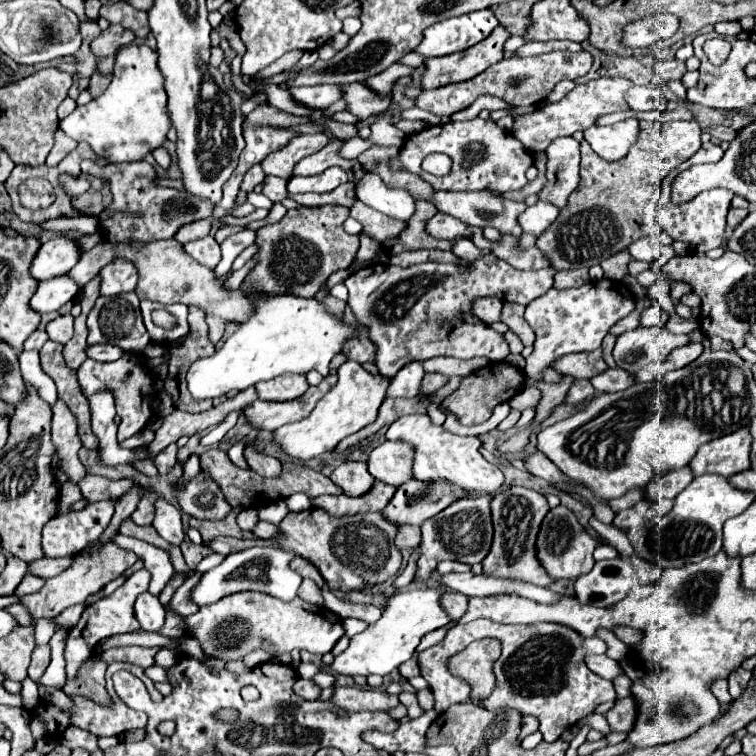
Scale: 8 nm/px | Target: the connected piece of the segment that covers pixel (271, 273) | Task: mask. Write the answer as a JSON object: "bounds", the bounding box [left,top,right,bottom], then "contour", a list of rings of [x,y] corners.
{"bounds":[241,205,359,297],"contour":[[[323,205],[323,221],[283,219],[275,225],[257,231],[259,263],[247,275],[241,291],[253,297],[255,293],[293,293],[301,297],[315,297],[321,283],[339,269],[347,269],[357,255],[359,235],[349,235],[343,229],[343,221],[349,217],[347,207]]]}

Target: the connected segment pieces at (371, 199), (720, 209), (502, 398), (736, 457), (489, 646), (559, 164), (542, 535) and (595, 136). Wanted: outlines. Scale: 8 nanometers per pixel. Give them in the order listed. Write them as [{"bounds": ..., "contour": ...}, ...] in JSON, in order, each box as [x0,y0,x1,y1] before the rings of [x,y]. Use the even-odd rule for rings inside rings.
[{"bounds":[355,173,415,221],"contour":[[[365,173],[363,179],[355,187],[357,199],[365,205],[395,217],[409,221],[415,213],[415,197],[405,189],[393,189],[383,183],[383,179],[375,173]]]},{"bounds":[659,141,733,253],"contour":[[[711,141],[709,143],[703,143],[701,149],[685,163],[681,163],[677,169],[673,169],[665,179],[663,179],[663,187],[661,187],[661,199],[659,199],[659,225],[665,233],[669,233],[673,239],[677,241],[685,241],[691,245],[691,251],[695,253],[707,253],[709,249],[715,249],[715,247],[725,247],[725,217],[727,217],[727,211],[729,211],[729,205],[731,205],[731,199],[733,199],[733,193],[731,191],[725,191],[721,187],[717,189],[709,189],[709,191],[703,191],[701,195],[693,197],[691,201],[685,201],[681,205],[675,205],[671,201],[671,189],[673,189],[673,179],[693,167],[693,165],[699,165],[699,163],[715,163],[719,161],[723,155],[723,149],[713,145]]]},{"bounds":[441,361,525,425],"contour":[[[507,361],[489,363],[489,365],[469,373],[467,377],[463,377],[459,387],[441,401],[441,407],[445,411],[453,413],[461,425],[477,425],[491,417],[495,405],[513,399],[523,387],[525,387],[525,373],[521,369],[515,369],[515,365],[511,365]],[[515,383],[517,383],[517,389],[515,389]]]},{"bounds":[689,427,751,477],"contour":[[[741,427],[741,431],[735,431],[733,435],[723,435],[721,439],[713,439],[713,443],[699,447],[689,467],[695,475],[717,473],[731,477],[749,467],[749,451],[751,433],[747,427]]]},{"bounds":[449,639,501,699],"contour":[[[479,639],[469,643],[461,653],[457,653],[449,667],[455,675],[461,679],[473,679],[473,691],[471,699],[487,699],[495,687],[495,675],[493,675],[493,663],[501,655],[501,643],[499,639]]]},{"bounds":[539,136,581,209],"contour":[[[572,136],[559,137],[549,145],[549,149],[545,153],[549,157],[549,161],[547,161],[547,185],[543,187],[539,197],[545,201],[551,201],[553,205],[557,205],[561,209],[567,203],[567,195],[581,181],[581,177],[579,177],[579,143]]]},{"bounds":[537,505,601,579],"contour":[[[559,505],[555,509],[549,509],[549,513],[541,523],[541,531],[537,537],[537,557],[553,579],[577,579],[579,575],[585,575],[593,569],[595,565],[593,551],[599,545],[601,541],[589,535],[587,529],[565,505]]]},{"bounds":[583,119,639,161],"contour":[[[625,119],[615,125],[607,127],[591,127],[583,131],[585,141],[593,147],[597,155],[601,155],[607,161],[623,159],[629,151],[629,147],[635,143],[639,135],[639,121],[637,119]]]}]

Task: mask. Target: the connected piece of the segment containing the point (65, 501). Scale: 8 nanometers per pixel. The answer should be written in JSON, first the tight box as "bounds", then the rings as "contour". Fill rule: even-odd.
{"bounds":[59,483,81,513],"contour":[[[65,483],[61,485],[61,499],[59,499],[59,513],[69,513],[71,511],[71,505],[75,501],[81,499],[81,491],[75,483]]]}

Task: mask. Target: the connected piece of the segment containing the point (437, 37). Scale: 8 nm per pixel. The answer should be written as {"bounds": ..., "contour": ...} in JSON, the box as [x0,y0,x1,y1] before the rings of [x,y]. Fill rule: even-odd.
{"bounds":[415,9,499,57],"contour":[[[489,9],[445,19],[441,23],[431,25],[425,31],[423,41],[415,51],[425,57],[441,57],[441,55],[457,53],[457,51],[473,47],[475,43],[489,37],[489,33],[497,25],[499,23],[497,23],[493,11],[489,11]]]}

